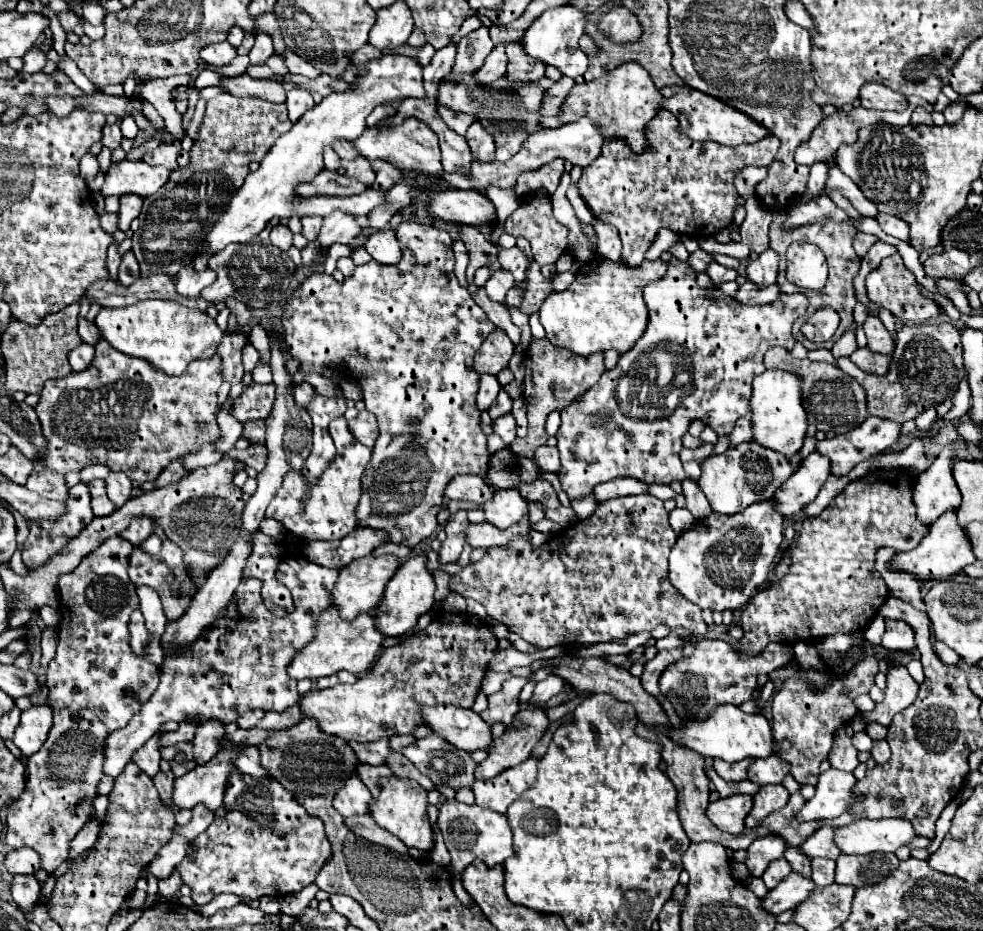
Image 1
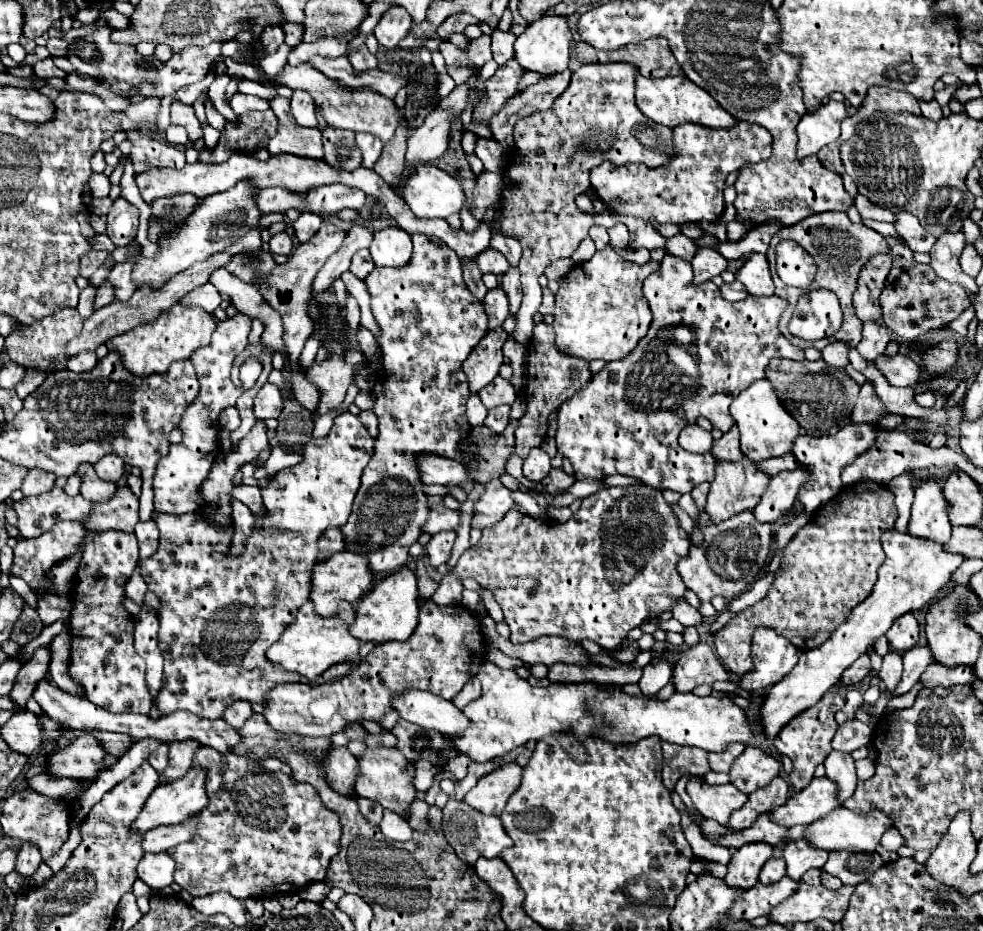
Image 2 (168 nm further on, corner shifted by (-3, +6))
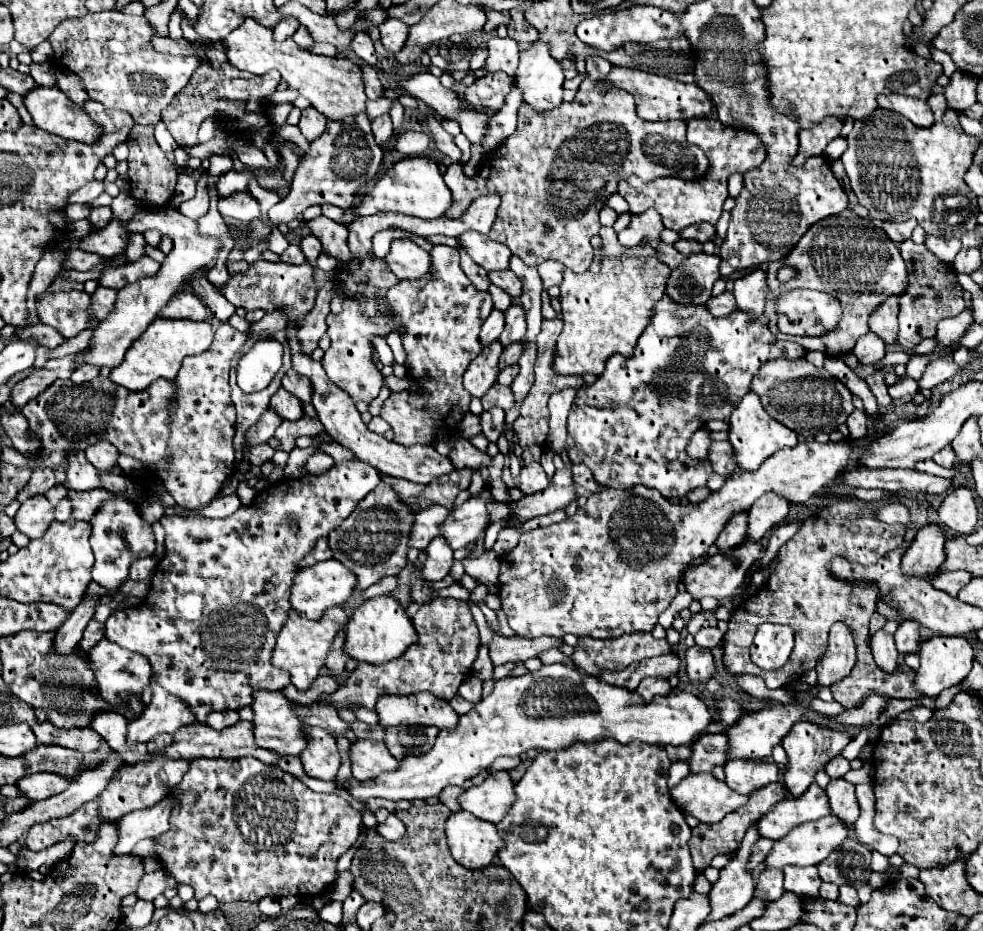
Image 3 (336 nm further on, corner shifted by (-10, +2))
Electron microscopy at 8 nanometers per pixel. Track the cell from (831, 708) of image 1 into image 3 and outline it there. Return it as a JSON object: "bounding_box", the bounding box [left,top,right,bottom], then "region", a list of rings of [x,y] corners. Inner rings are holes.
{"bounding_box":[782,721,850,797],"region":[[[800,721],[792,725],[788,735],[782,739],[782,747],[788,755],[788,765],[784,771],[784,787],[792,793],[792,797],[800,797],[812,783],[814,775],[820,767],[824,767],[830,759],[840,755],[840,751],[850,743],[850,737],[846,731],[836,731],[836,729],[824,729],[814,723]]]}

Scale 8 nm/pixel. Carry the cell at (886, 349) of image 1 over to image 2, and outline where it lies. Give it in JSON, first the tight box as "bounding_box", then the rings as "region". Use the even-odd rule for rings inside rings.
{"bounding_box":[857,321,891,361],"region":[[[865,321],[863,325],[863,339],[857,345],[857,351],[861,353],[863,359],[873,361],[879,355],[885,353],[887,343],[891,341],[889,329],[877,321]]]}

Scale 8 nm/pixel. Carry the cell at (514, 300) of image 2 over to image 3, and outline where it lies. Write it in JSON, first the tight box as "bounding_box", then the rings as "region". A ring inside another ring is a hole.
{"bounding_box":[498,305,526,347],"region":[[[512,305],[512,309],[508,309],[508,313],[506,313],[506,327],[504,327],[502,335],[498,337],[500,345],[508,347],[512,343],[518,343],[524,337],[524,329],[526,329],[524,309],[518,305]]]}

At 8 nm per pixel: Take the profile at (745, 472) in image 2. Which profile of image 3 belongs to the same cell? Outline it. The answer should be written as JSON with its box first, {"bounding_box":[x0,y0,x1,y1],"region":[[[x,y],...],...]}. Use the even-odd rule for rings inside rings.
{"bounding_box":[714,513,748,555],"region":[[[736,513],[736,517],[732,517],[732,521],[728,521],[728,525],[722,529],[722,533],[718,535],[718,539],[714,543],[720,549],[720,553],[726,555],[730,549],[744,543],[746,525],[748,525],[748,515],[746,513]]]}

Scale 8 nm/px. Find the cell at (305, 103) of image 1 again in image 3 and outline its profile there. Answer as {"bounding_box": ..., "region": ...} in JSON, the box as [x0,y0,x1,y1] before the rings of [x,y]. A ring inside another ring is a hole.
{"bounding_box":[298,107,326,141],"region":[[[308,107],[302,111],[298,127],[308,141],[314,141],[316,137],[320,137],[320,133],[324,133],[324,125],[326,125],[326,117],[322,113],[316,113],[314,107]]]}

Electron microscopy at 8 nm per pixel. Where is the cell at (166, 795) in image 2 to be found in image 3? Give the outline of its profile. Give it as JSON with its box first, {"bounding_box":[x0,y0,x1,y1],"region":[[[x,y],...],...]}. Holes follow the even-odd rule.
{"bounding_box":[114,799,176,855],"region":[[[164,799],[154,807],[140,809],[126,813],[124,817],[118,819],[116,829],[118,829],[118,841],[114,845],[114,855],[126,855],[132,851],[132,847],[150,837],[158,837],[168,831],[168,813],[176,805],[174,799]]]}

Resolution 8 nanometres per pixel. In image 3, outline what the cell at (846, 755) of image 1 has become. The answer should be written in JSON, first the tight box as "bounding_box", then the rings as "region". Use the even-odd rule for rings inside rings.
{"bounding_box":[826,779,860,825],"region":[[[832,779],[826,789],[826,795],[830,799],[832,813],[840,817],[846,825],[854,825],[860,815],[860,805],[854,795],[854,785],[844,779]]]}

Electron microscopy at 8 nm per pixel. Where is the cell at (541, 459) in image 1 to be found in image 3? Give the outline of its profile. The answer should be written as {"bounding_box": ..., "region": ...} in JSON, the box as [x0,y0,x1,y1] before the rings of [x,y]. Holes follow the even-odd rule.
{"bounding_box":[514,463,548,495],"region":[[[540,463],[536,465],[524,465],[520,471],[520,477],[514,479],[514,487],[520,489],[524,495],[534,495],[538,491],[544,491],[548,487],[548,477]]]}

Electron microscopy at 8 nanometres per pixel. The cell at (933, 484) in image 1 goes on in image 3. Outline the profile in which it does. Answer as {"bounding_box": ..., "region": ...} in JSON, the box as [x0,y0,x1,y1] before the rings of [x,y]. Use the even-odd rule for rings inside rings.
{"bounding_box":[902,525,946,579],"region":[[[938,525],[922,527],[902,557],[902,573],[908,577],[932,579],[944,563],[944,543],[946,539]]]}

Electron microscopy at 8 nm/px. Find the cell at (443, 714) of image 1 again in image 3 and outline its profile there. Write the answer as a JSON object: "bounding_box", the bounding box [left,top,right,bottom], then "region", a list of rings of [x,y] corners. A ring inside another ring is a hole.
{"bounding_box":[376,693,458,729],"region":[[[430,693],[416,695],[384,695],[376,703],[376,715],[382,727],[396,725],[434,725],[438,729],[452,729],[458,713],[448,701],[432,697]]]}

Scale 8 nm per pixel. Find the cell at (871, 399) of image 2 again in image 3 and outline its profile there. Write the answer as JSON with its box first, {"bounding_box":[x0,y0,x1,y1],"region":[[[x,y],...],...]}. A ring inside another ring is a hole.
{"bounding_box":[846,409,868,441],"region":[[[854,409],[848,415],[846,425],[848,425],[848,431],[850,431],[850,439],[854,439],[854,441],[860,441],[860,439],[864,439],[868,435],[868,419],[866,419],[864,411]]]}

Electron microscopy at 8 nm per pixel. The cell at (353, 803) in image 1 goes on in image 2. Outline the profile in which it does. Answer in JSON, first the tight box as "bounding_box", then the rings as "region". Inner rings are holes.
{"bounding_box":[325,747,359,797],"region":[[[333,747],[329,761],[325,761],[325,773],[331,789],[343,797],[355,797],[355,781],[359,777],[359,759],[345,747]]]}

